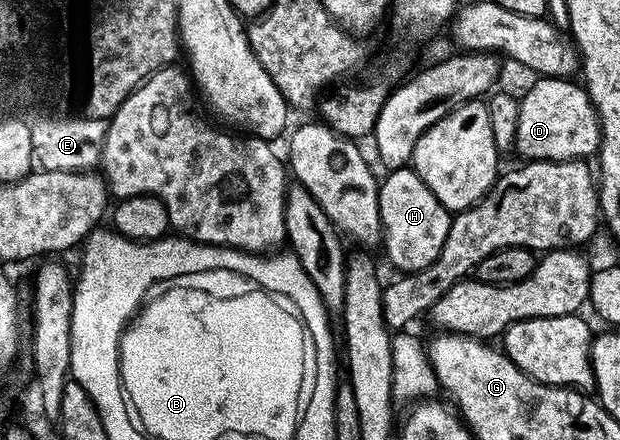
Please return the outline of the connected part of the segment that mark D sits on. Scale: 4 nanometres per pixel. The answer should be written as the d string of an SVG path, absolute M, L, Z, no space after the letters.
M539 76L527 90L527 95L519 98L519 115L515 129L514 149L520 150L527 160L546 160L549 162L568 162L571 158L587 160L599 149L599 117L586 89L578 81L566 78Z

